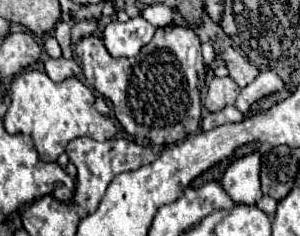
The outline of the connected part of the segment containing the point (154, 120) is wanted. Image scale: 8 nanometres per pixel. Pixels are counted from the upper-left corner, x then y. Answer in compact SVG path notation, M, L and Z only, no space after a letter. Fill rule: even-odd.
M161 27L153 41L141 49L141 63L131 59L115 59L109 55L101 37L85 37L75 45L87 83L113 103L115 117L131 137L147 139L153 145L171 145L199 129L201 103L199 85L205 77L199 37L193 29ZM177 65L185 81L177 81ZM135 75L141 75L141 83Z

